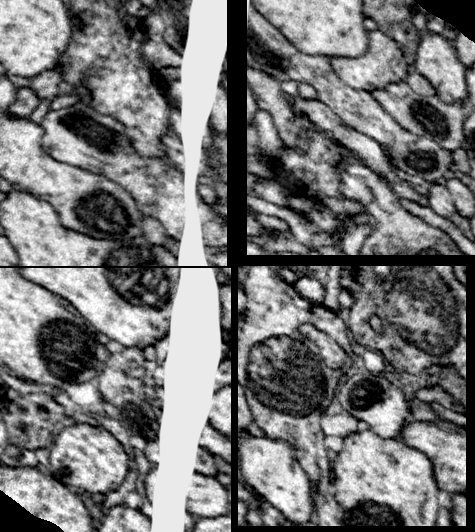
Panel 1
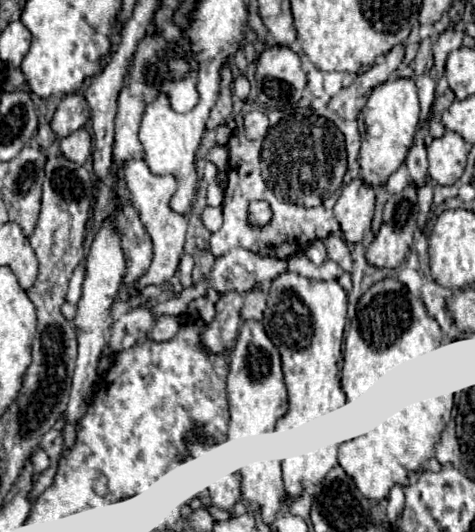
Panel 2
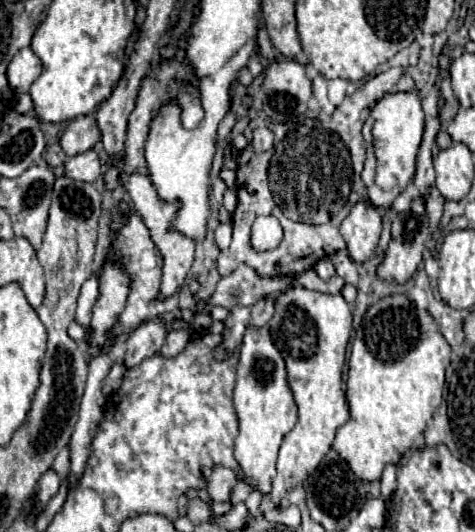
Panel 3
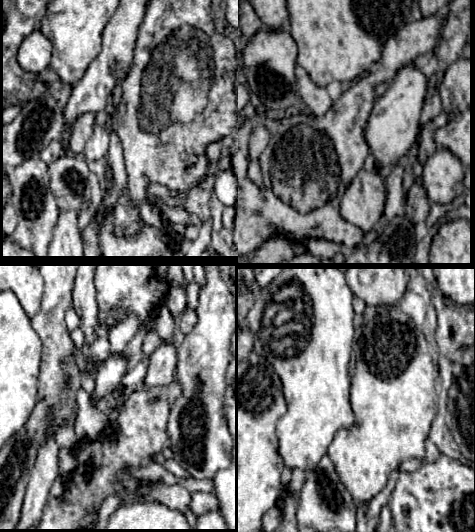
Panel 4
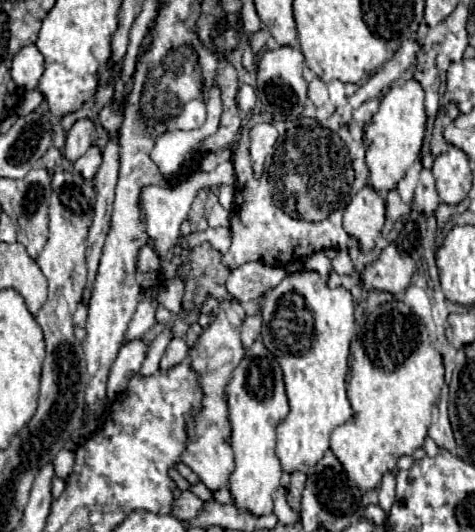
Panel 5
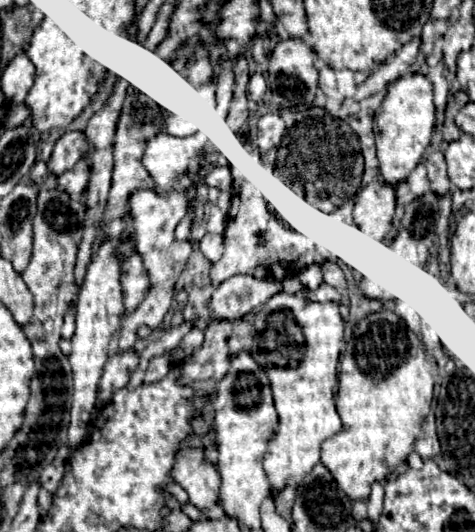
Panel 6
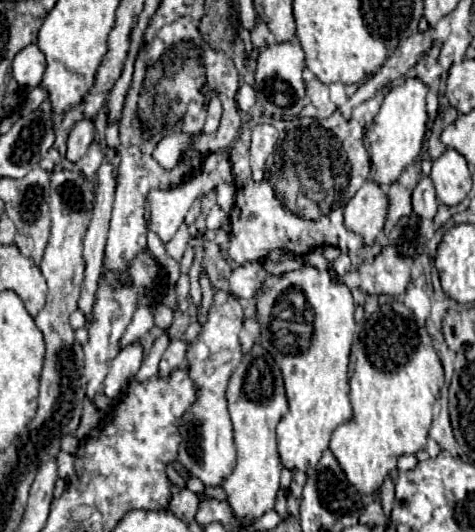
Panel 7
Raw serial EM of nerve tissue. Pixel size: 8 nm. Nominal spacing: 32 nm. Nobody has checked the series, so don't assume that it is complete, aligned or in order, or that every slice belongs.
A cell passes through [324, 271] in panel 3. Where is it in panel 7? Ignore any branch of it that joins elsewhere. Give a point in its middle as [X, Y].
[315, 259]

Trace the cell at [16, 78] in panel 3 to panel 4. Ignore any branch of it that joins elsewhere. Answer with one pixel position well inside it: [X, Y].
[34, 52]

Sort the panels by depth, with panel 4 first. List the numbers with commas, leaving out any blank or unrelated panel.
4, 1, 7, 5, 6, 2, 3

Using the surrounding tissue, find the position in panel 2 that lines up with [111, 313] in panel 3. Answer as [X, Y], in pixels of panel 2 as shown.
[102, 293]

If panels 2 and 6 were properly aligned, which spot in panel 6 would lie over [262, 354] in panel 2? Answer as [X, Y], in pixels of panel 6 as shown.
[252, 379]

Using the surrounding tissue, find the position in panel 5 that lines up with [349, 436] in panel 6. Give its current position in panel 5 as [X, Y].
[360, 424]

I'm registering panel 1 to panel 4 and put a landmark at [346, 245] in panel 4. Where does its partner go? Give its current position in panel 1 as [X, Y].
[158, 368]

